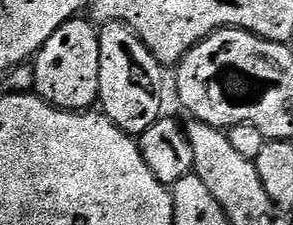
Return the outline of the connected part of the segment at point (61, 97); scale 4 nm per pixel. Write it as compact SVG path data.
M83 16L70 18L45 44L33 59L35 86L33 92L51 106L61 110L83 112L99 101L101 84L100 27L94 21L86 22Z

